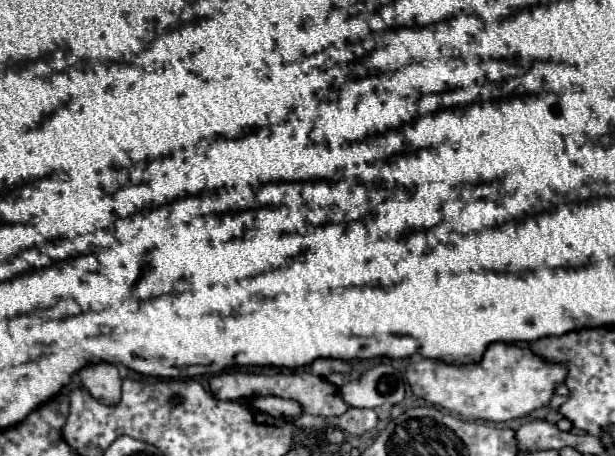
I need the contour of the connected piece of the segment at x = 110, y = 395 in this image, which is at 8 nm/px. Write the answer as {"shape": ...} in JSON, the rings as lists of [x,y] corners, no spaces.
{"shape":[[[96,362],[96,364],[88,364],[84,366],[80,372],[80,382],[82,386],[102,404],[106,406],[114,406],[118,404],[120,396],[122,396],[122,378],[118,374],[118,368],[114,364],[108,362]]]}

